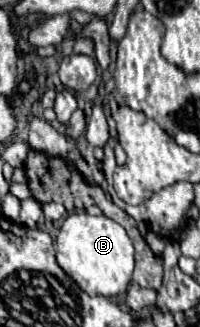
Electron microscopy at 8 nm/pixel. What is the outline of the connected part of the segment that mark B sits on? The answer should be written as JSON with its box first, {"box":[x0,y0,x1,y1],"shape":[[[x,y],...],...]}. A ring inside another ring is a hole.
{"box":[56,213,134,297],"shape":[[[72,213],[64,219],[56,237],[56,263],[90,297],[116,297],[126,293],[134,271],[134,247],[124,227],[108,217]]]}

